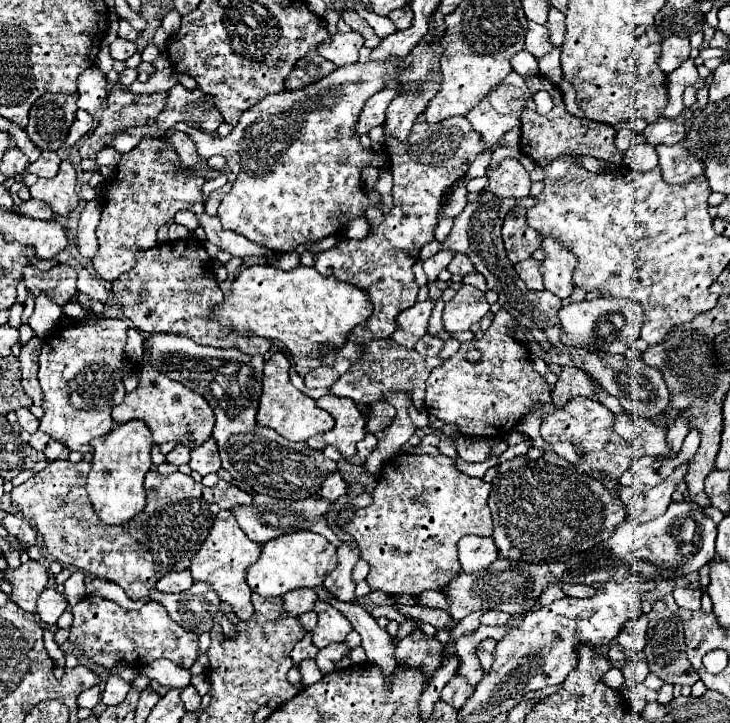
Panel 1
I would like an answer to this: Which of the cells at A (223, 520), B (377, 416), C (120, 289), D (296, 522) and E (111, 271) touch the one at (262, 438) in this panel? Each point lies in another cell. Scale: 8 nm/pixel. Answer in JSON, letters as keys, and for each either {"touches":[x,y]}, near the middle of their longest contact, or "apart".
{"A":"apart","B":"apart","C":{"touches":[208,345]},"D":{"touches":[282,498]},"E":"apart"}

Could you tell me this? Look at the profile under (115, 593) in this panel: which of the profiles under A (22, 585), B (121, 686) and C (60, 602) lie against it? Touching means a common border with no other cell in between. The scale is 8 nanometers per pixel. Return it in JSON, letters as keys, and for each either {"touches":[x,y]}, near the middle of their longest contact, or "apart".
{"A":"apart","B":"apart","C":"apart"}

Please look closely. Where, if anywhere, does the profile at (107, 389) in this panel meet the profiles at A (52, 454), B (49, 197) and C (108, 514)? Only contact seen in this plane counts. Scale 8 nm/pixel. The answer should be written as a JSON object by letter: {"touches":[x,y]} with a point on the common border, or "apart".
{"A":{"touches":[63,441]},"B":"apart","C":{"touches":[99,436]}}

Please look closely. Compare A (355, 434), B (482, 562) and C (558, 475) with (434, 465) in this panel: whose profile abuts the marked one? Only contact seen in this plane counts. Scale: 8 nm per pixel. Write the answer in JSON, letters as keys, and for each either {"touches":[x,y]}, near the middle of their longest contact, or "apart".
{"A":"apart","B":{"touches":[461,538]},"C":{"touches":[490,510]}}

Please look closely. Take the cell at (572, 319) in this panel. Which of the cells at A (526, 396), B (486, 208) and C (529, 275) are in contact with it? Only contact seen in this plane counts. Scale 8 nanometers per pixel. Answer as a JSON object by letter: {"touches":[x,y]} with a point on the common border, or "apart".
{"A":"apart","B":{"touches":[558,317]},"C":"apart"}

